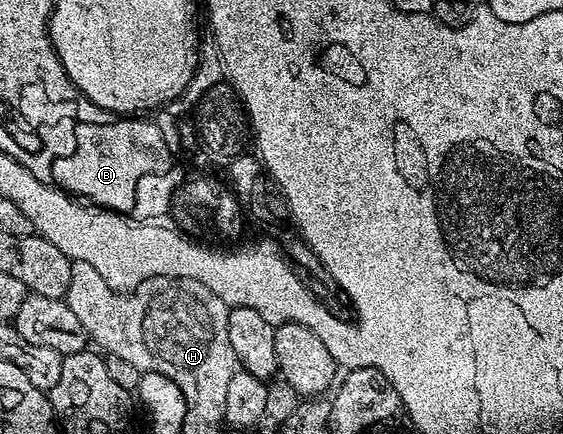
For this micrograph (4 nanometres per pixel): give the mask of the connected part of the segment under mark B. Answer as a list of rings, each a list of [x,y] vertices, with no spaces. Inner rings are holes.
[[[141,116],[141,124],[129,128],[129,152],[125,152],[125,128],[117,124],[117,136],[111,134],[73,134],[72,150],[56,158],[52,162],[51,179],[60,191],[66,192],[76,199],[86,200],[96,207],[110,210],[116,214],[124,216],[130,215],[135,209],[135,192],[137,180],[141,176],[150,174],[166,174],[172,169],[171,166],[171,146],[167,143],[167,138],[163,135],[163,130],[157,123]],[[91,144],[101,146],[93,148]],[[87,152],[87,154],[81,154]],[[93,152],[99,154],[93,154]]]

